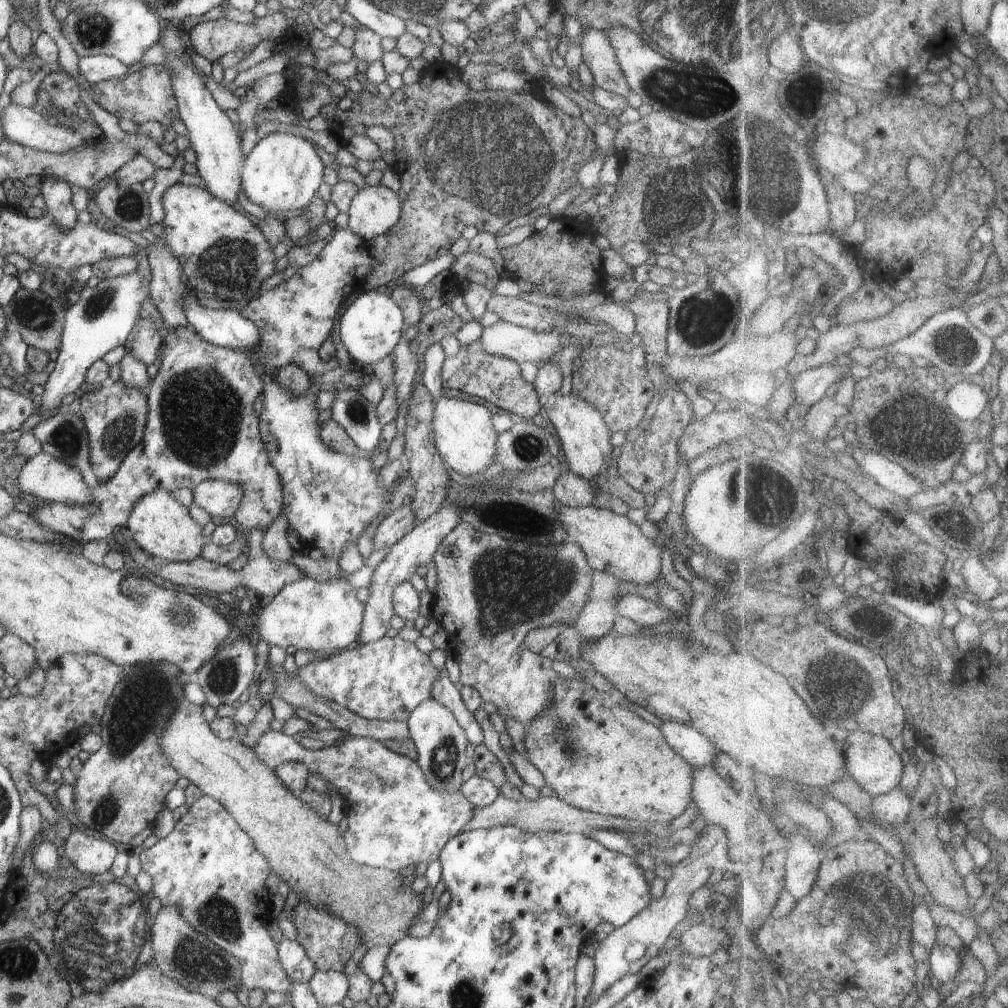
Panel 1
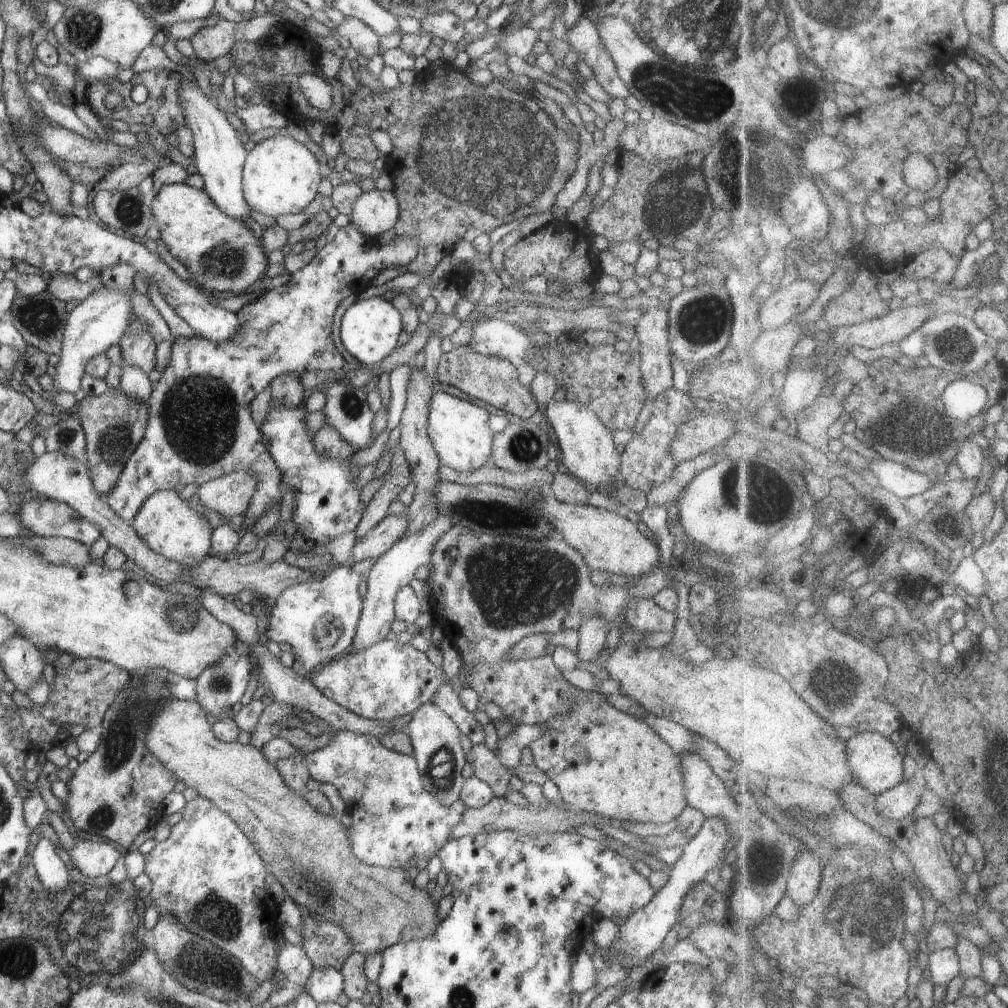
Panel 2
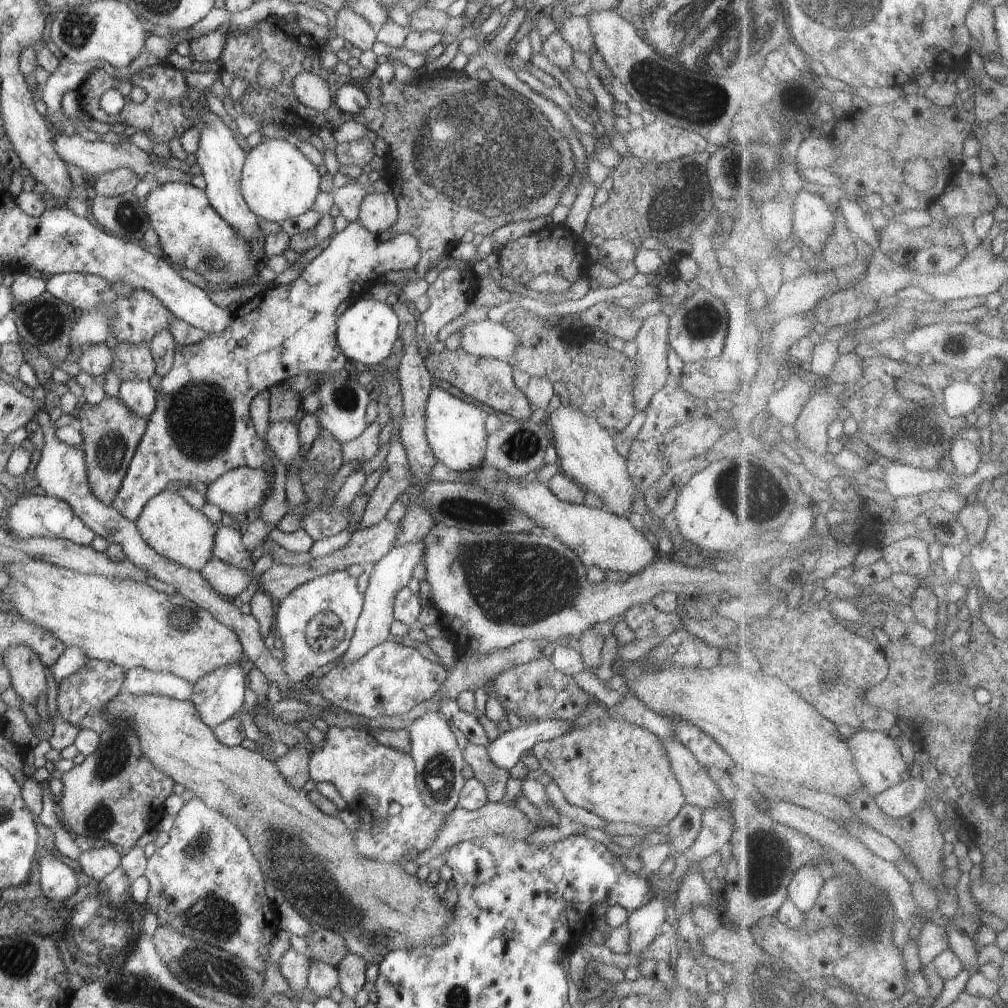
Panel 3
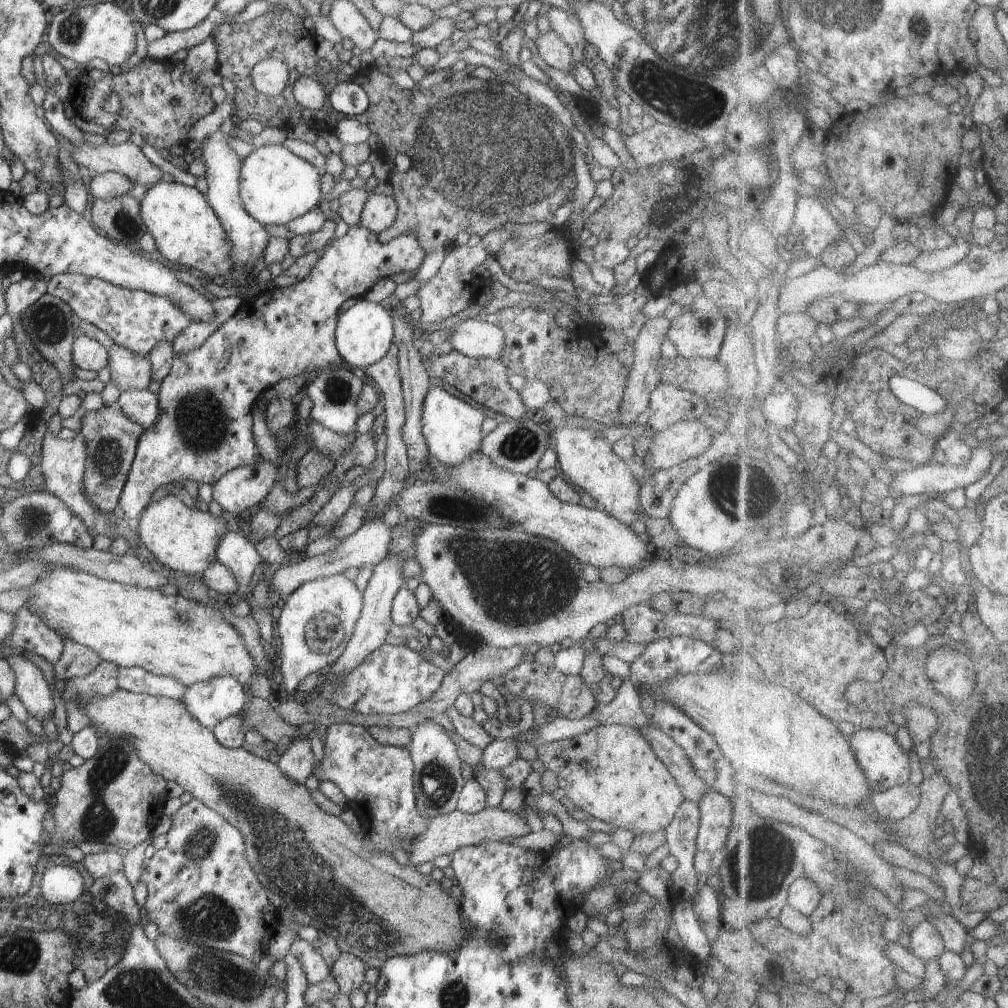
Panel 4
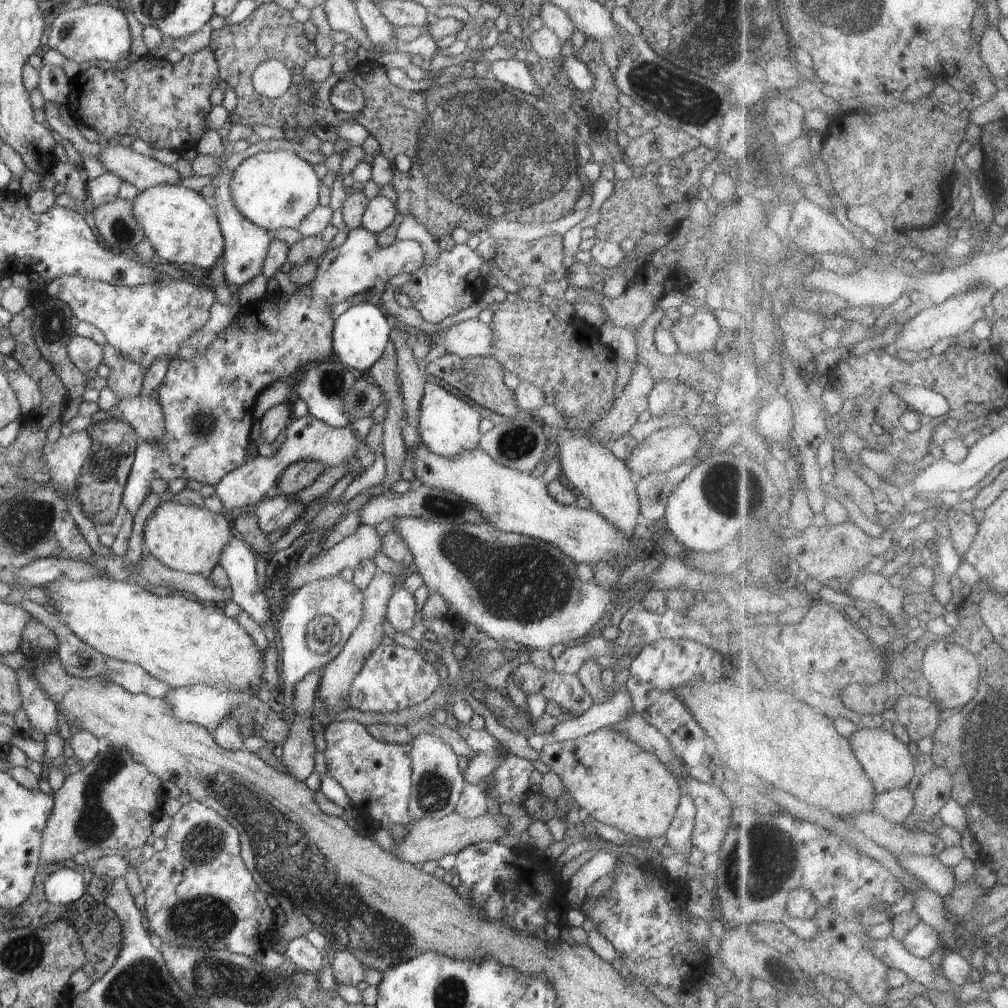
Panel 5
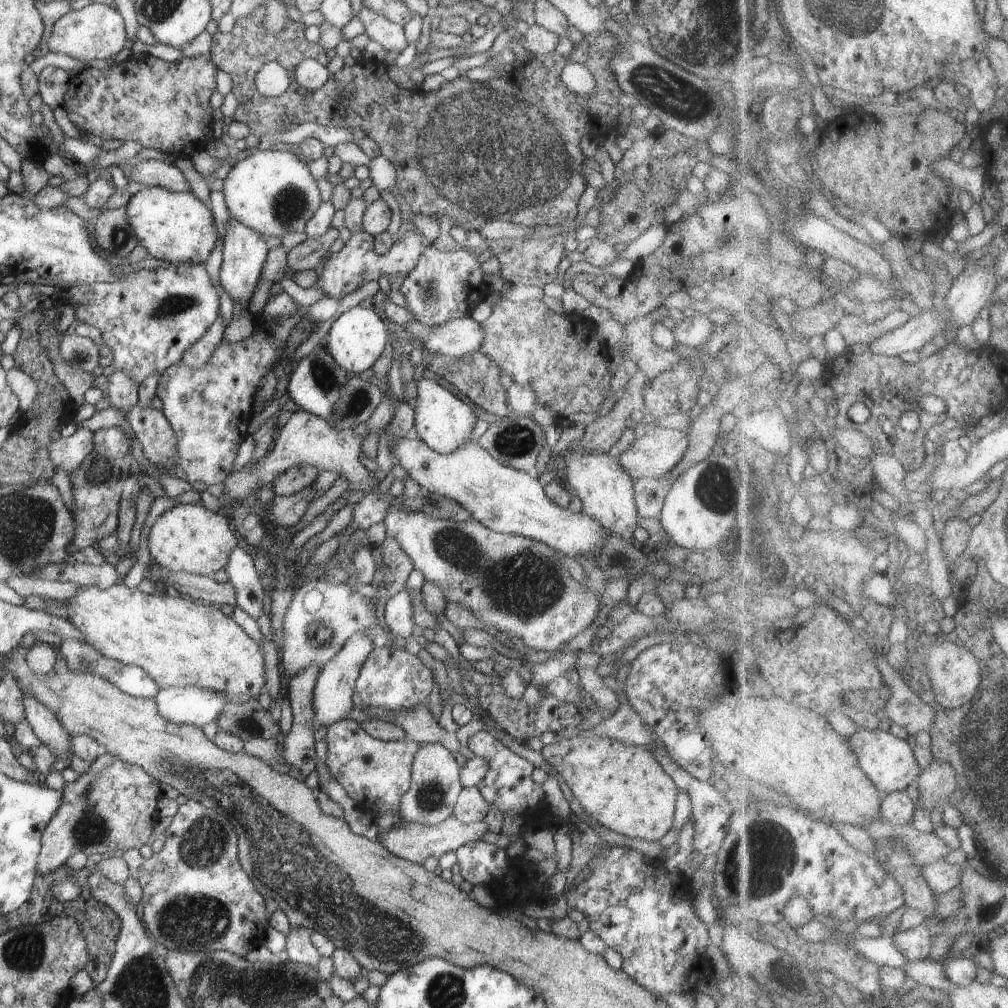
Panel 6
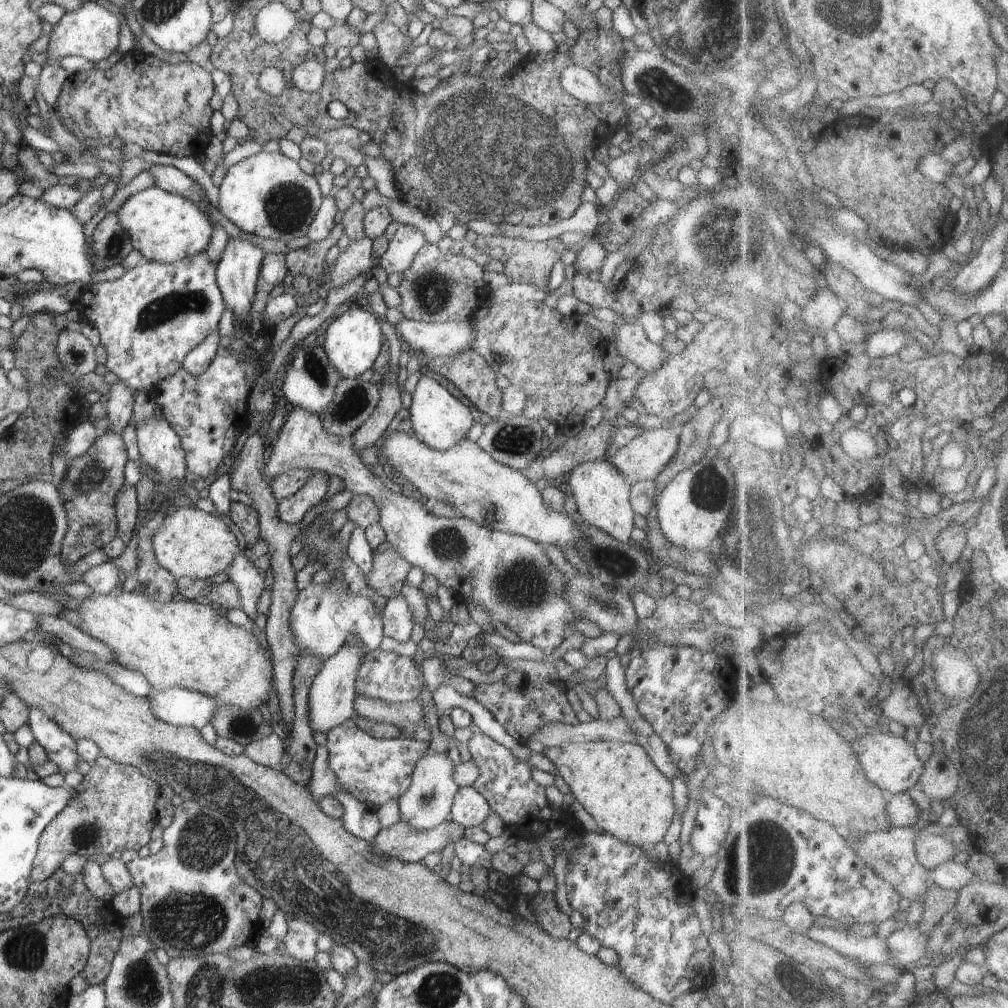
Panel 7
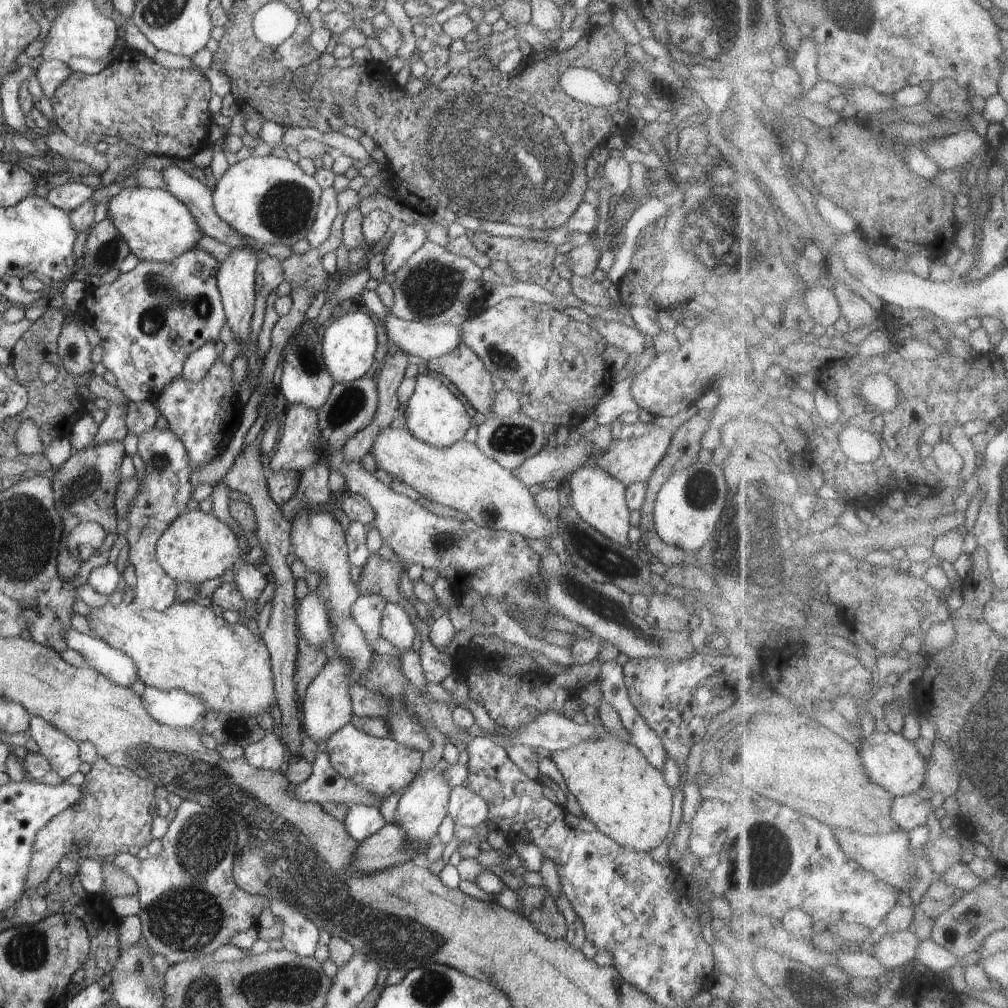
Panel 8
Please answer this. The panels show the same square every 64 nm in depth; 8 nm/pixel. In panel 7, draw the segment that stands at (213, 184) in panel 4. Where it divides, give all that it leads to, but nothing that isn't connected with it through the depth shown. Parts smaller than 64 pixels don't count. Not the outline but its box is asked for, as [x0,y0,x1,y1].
[216,239,266,326]

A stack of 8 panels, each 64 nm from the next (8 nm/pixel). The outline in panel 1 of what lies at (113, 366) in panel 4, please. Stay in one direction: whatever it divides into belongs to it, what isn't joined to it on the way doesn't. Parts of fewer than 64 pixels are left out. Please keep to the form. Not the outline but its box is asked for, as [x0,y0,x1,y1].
[123,318,162,367]

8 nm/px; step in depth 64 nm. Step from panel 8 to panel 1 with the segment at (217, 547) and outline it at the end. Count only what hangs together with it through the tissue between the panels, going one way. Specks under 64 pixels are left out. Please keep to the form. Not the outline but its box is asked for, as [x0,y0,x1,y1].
[124,489,209,563]

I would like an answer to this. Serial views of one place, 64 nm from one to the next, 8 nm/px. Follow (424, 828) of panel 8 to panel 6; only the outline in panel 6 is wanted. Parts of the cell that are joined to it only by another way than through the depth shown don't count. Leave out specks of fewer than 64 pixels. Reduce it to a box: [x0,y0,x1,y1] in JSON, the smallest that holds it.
[399,743,464,826]

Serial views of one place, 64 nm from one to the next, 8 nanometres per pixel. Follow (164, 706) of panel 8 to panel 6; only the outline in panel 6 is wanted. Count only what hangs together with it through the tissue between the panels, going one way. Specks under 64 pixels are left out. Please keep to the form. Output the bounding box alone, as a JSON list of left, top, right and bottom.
[154,685,228,729]

